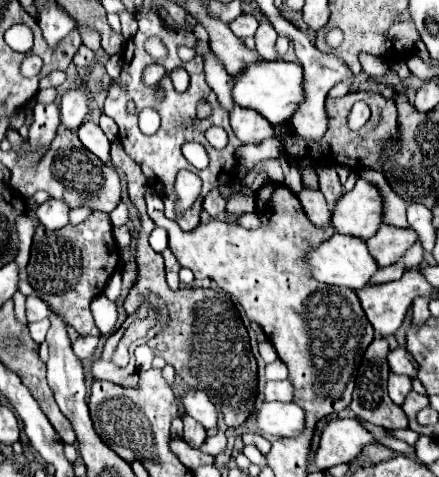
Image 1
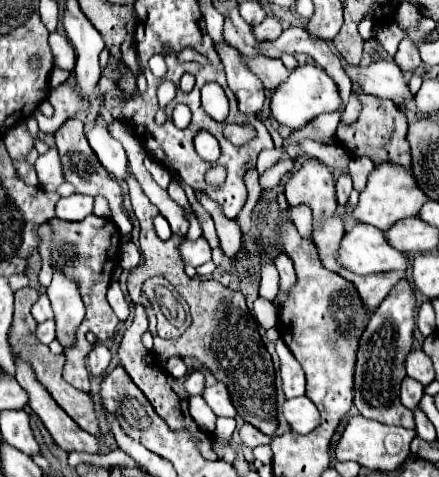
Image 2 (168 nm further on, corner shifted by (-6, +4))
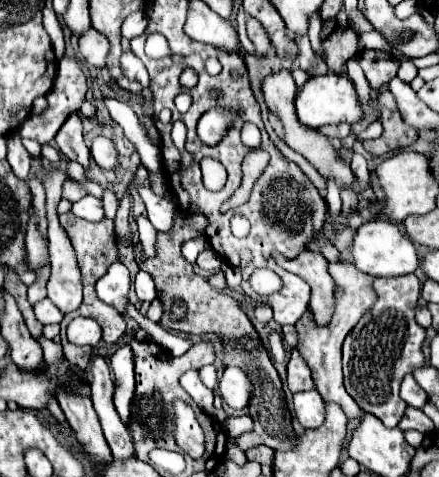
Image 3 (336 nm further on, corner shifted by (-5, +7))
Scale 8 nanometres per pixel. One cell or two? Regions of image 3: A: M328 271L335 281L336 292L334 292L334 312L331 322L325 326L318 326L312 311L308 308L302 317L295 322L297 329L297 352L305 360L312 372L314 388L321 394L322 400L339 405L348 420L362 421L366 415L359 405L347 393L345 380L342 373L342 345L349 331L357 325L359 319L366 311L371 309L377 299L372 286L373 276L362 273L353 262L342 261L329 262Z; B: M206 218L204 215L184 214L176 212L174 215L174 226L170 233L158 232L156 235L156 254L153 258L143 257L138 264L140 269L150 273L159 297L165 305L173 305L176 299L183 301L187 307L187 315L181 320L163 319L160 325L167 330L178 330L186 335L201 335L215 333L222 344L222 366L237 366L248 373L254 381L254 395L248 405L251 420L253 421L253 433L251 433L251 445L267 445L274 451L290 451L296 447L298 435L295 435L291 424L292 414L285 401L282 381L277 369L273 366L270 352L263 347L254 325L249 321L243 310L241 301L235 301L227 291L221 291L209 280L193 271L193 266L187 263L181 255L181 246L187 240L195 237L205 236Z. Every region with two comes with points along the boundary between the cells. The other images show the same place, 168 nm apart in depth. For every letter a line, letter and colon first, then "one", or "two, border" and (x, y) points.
A: one
B: one

